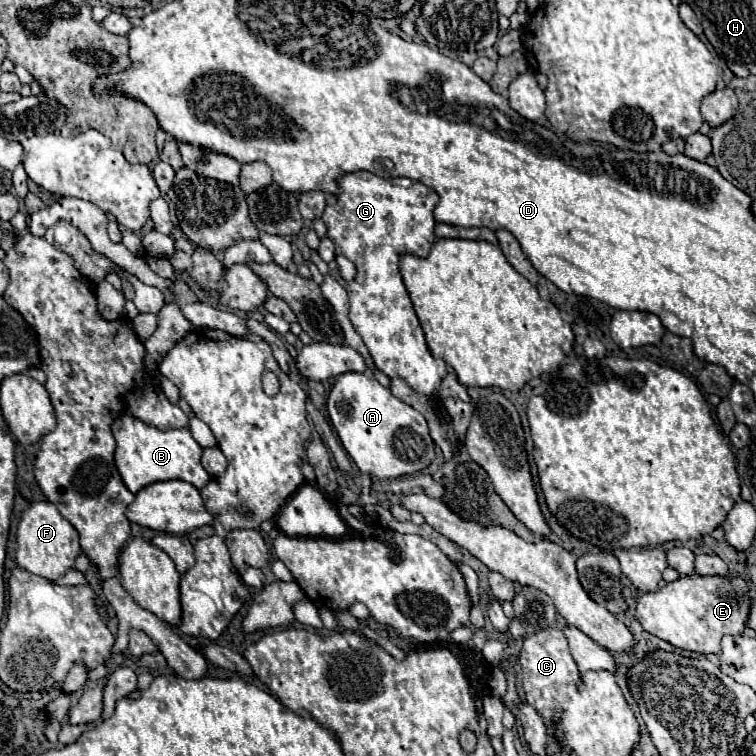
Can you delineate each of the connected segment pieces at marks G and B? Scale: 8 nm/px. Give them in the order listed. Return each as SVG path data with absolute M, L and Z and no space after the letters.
M356 171L340 177L340 195L336 195L336 205L328 205L322 221L328 227L328 237L336 243L336 255L346 255L358 269L354 281L344 281L338 273L336 261L330 261L330 275L348 291L350 297L350 321L356 329L356 333L362 337L364 345L368 347L376 369L386 373L390 379L402 377L408 381L408 385L422 393L432 397L442 379L448 375L448 367L442 359L432 357L422 327L418 323L418 317L412 309L412 301L408 297L406 287L402 285L402 275L398 269L398 257L402 253L416 253L420 257L428 255L432 243L436 241L432 229L434 229L434 207L438 203L438 197L432 189L422 185L420 181L408 179L408 177L394 177L394 179L382 179L368 171Z
M122 415L114 421L112 433L116 437L116 467L120 469L122 481L132 493L138 493L142 487L168 481L168 479L182 479L192 483L196 489L206 487L210 475L204 471L200 457L202 447L194 441L190 429L158 429L154 425L146 425L132 415Z

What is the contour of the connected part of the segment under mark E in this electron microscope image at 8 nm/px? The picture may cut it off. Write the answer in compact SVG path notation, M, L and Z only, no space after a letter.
M680 577L672 583L662 585L654 593L644 593L638 597L634 617L640 625L672 643L674 647L696 651L696 653L720 653L722 635L740 635L746 627L750 609L750 583L742 577Z

